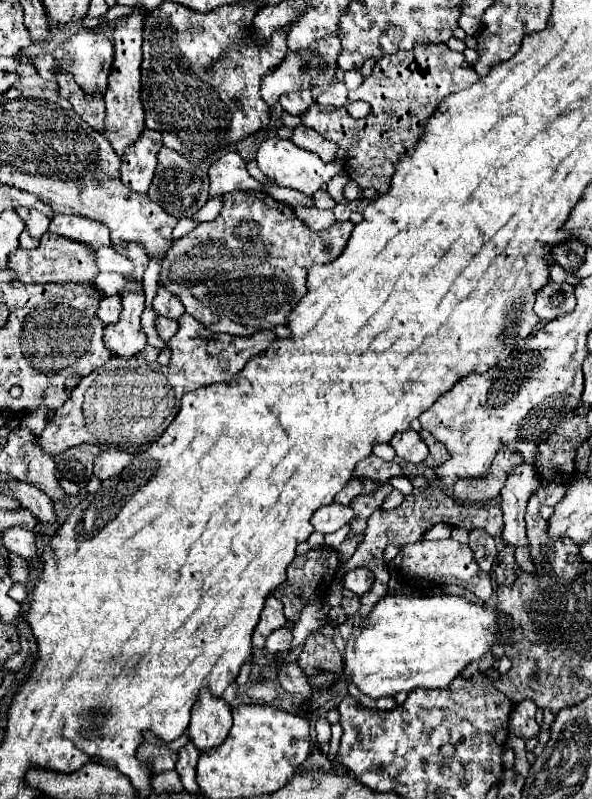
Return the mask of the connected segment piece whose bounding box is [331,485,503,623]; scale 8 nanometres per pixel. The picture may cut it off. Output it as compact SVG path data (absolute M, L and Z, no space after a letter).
M429 485L423 491L413 489L413 493L407 495L407 499L397 509L391 509L391 511L379 509L379 511L375 511L367 521L363 543L353 553L353 557L343 567L339 568L340 582L331 585L333 591L341 592L341 589L344 588L343 577L353 567L367 567L367 569L373 571L375 581L371 585L371 591L361 597L361 609L355 615L355 623L363 621L369 615L369 611L373 609L373 603L387 595L389 571L387 571L387 563L383 559L383 551L389 545L401 549L401 547L409 545L409 543L417 543L419 537L423 537L423 533L429 527L437 525L437 523L445 523L445 525L451 525L451 527L463 527L467 531L471 531L471 529L487 529L487 533L491 537L501 537L501 533L503 533L503 517L501 517L501 509L497 505L459 505L453 497L447 495L445 489L435 487L435 485Z

